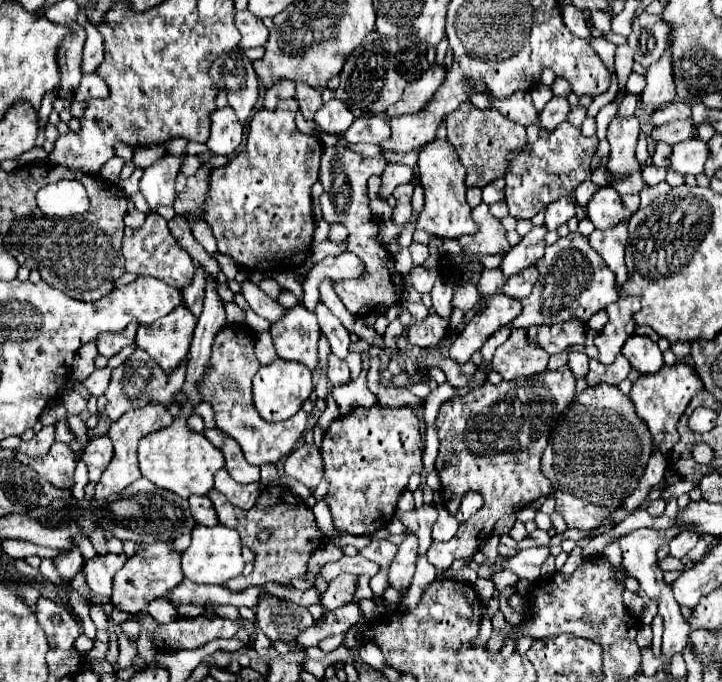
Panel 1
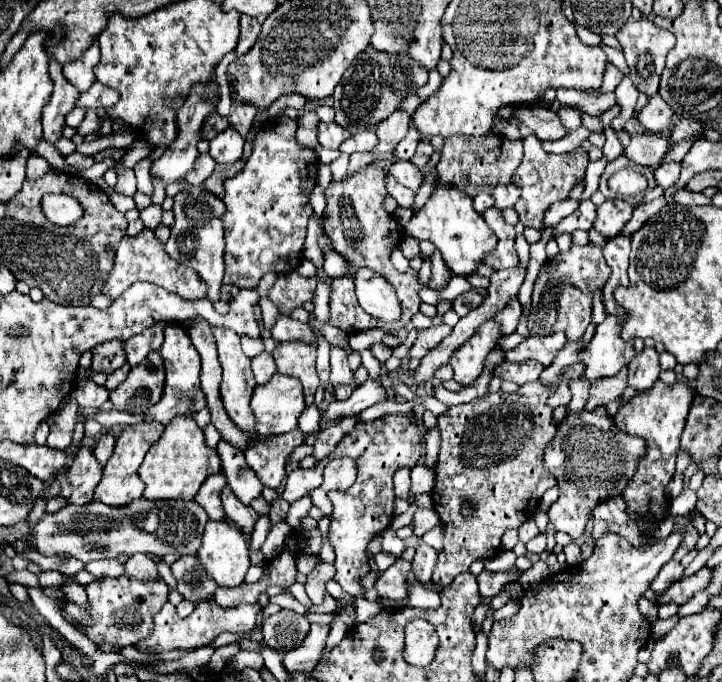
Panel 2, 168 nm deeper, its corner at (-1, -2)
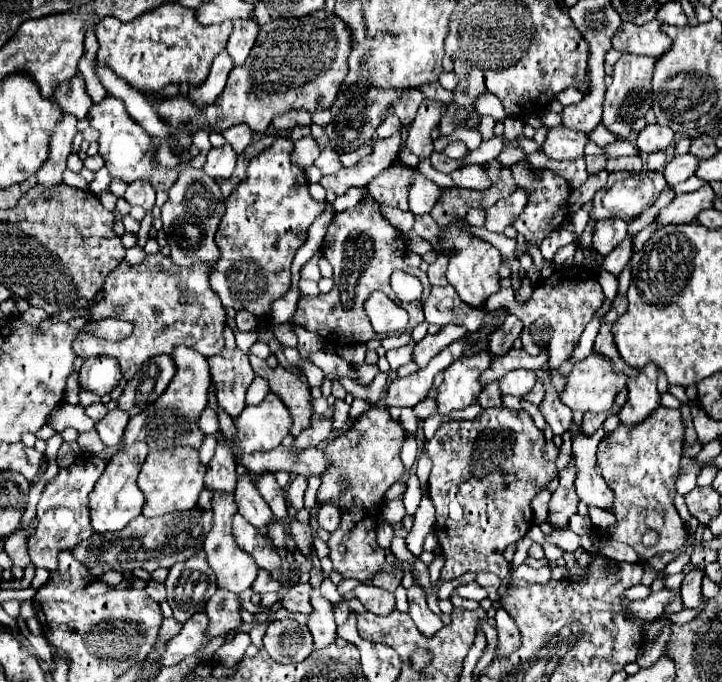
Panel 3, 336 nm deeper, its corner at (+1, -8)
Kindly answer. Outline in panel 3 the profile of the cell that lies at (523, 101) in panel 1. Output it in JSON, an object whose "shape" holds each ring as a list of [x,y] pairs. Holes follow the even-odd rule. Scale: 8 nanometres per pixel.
{"shape":[[[565,125],[551,127],[547,131],[547,139],[543,141],[543,153],[549,159],[577,159],[583,157],[583,147],[587,143],[587,135],[567,129]]]}

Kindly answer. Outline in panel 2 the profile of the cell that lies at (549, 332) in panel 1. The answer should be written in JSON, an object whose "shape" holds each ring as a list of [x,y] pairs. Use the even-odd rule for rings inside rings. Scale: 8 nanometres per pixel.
{"shape":[[[555,333],[555,335],[549,335],[549,337],[527,337],[515,349],[505,353],[505,361],[521,363],[521,361],[527,361],[527,359],[535,359],[541,365],[547,367],[565,343],[567,343],[567,339],[561,333]]]}

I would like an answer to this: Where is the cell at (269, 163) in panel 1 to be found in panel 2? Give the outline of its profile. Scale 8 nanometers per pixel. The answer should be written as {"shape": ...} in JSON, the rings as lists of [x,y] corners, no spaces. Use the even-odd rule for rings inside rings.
{"shape":[[[283,117],[271,131],[259,131],[253,153],[241,173],[225,181],[225,279],[239,289],[255,289],[269,271],[287,273],[301,263],[307,221],[313,215],[309,193],[317,181],[317,163],[305,161],[305,151],[295,141],[297,121]]]}

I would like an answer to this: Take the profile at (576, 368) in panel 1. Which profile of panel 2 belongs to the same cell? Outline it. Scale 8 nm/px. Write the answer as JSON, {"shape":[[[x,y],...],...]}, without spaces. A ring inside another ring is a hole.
{"shape":[[[579,377],[579,379],[569,383],[569,389],[573,393],[573,399],[571,399],[571,403],[567,405],[567,411],[565,411],[567,417],[577,413],[577,411],[583,411],[585,403],[587,403],[587,397],[589,397],[589,383],[585,383],[585,379]]]}

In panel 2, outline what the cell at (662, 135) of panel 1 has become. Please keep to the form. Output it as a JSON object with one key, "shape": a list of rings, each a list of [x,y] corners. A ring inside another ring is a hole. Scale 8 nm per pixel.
{"shape":[[[643,133],[631,137],[631,143],[623,149],[623,155],[639,165],[657,165],[667,151],[667,137],[655,133]]]}

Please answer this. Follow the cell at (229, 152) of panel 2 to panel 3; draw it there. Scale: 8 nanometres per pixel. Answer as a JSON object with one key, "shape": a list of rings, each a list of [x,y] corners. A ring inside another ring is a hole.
{"shape":[[[223,145],[223,147],[213,147],[207,153],[207,161],[205,161],[205,173],[209,177],[231,177],[235,171],[235,163],[237,163],[237,153],[231,149],[231,145]]]}

